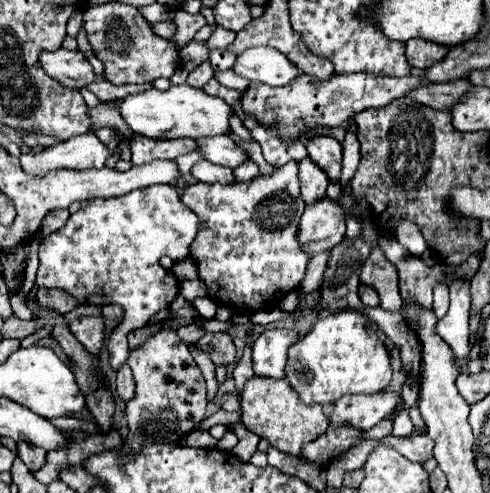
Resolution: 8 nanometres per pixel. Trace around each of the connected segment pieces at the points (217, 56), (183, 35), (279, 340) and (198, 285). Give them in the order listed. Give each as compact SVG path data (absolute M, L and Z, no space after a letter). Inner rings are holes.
M214 50L214 52L210 52L210 54L214 54L214 60L210 60L210 62L212 62L212 66L214 66L216 72L218 72L218 70L228 70L228 68L232 68L234 62L236 62L236 58L238 58L238 54L232 54L232 52L228 52L228 50Z
M178 10L172 22L176 24L176 34L170 38L170 42L176 46L176 50L182 50L184 46L188 46L194 34L206 24L202 14L188 14L184 10Z
M266 330L252 344L252 368L262 378L284 378L286 352L298 340L294 330Z
M199 278L180 282L180 294L190 302L208 296L206 286Z

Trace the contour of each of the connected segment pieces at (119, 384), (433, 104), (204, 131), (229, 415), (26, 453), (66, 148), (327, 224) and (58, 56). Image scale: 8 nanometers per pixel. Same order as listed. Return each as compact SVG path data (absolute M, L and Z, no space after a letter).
M126 364L120 368L118 378L116 378L116 394L118 394L124 402L132 400L132 394L134 394L134 380L132 380L132 372L130 372L130 368L128 368Z
M456 80L456 82L436 84L436 86L418 86L416 90L410 90L408 96L418 104L436 110L450 110L470 86L472 84L468 80Z
M188 84L170 86L168 90L144 90L138 94L126 96L118 106L122 120L128 124L132 134L154 138L154 140L176 140L176 138L204 138L204 136L222 136L230 132L228 116L232 108L222 100L208 96L204 90L192 88Z
M219 409L216 413L214 413L209 418L203 420L194 428L193 431L198 430L209 430L212 426L222 424L224 426L228 426L228 424L238 422L241 419L242 411L238 410L235 412L227 412L224 409Z
M18 442L16 454L32 472L40 470L46 464L46 450L40 450L38 446L28 446L28 442Z
M90 132L66 142L56 142L40 154L22 154L20 164L28 174L42 176L52 170L102 168L108 156L108 148Z
M322 198L320 202L306 206L296 238L300 238L304 252L308 256L314 256L318 252L332 250L344 238L344 232L346 222L340 206L336 206L336 202L330 198Z
M60 48L54 52L42 52L40 64L48 76L68 88L84 88L94 80L90 62L78 50Z

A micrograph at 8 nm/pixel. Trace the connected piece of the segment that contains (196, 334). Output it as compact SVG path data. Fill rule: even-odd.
M188 324L188 326L180 326L178 328L178 336L184 340L184 342L198 342L202 336L206 334L206 330L202 328L202 326L198 326L198 324Z

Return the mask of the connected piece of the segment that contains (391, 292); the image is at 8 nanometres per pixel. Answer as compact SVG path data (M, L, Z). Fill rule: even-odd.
M374 248L362 266L360 282L372 286L380 296L380 308L398 312L402 308L402 298L398 292L398 272L394 264L388 262L380 248Z

